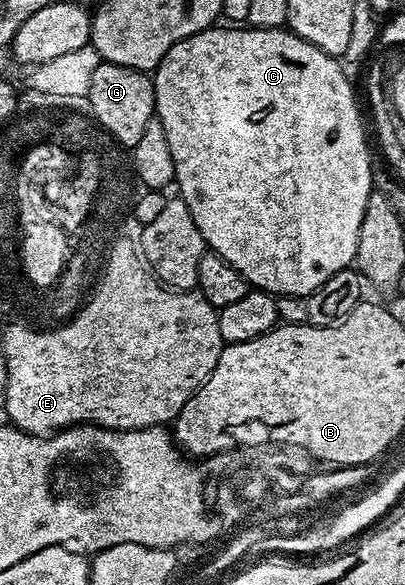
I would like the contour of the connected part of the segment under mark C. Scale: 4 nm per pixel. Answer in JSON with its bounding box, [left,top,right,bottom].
[153,24,373,296]

